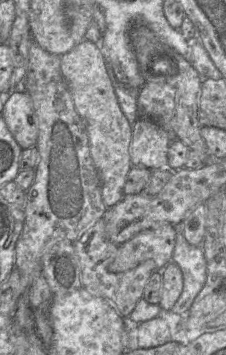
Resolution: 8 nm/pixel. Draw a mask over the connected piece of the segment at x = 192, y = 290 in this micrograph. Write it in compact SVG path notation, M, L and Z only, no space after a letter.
M180 225L176 226L176 240L171 262L182 272L183 289L170 311L185 315L206 282L207 269L202 248L191 245L185 240Z

